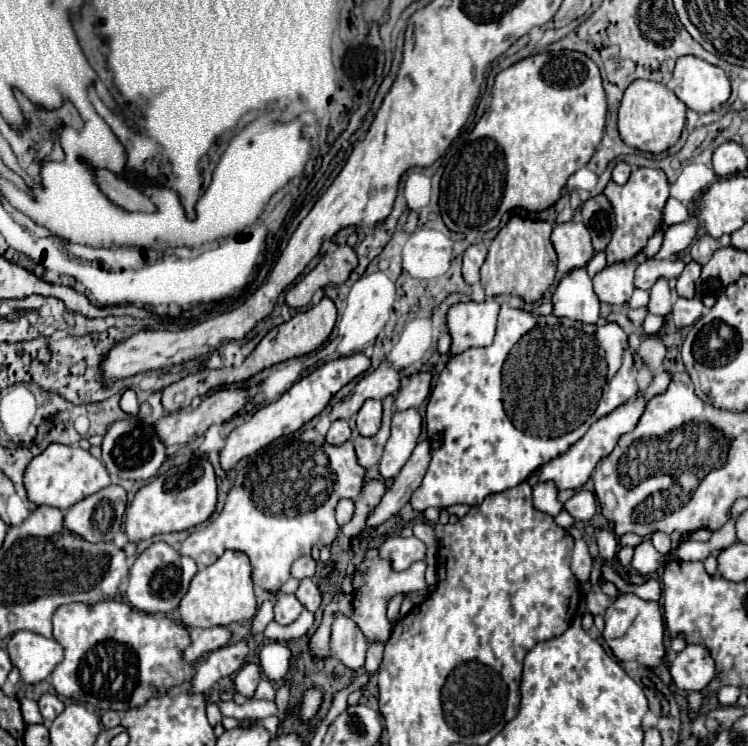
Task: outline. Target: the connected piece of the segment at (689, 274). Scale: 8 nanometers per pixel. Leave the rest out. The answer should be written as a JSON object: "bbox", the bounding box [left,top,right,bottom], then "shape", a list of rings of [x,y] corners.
{"bbox":[675,261,701,299],"shape":[[[691,261],[691,263],[685,265],[685,271],[677,279],[677,287],[675,287],[679,297],[683,297],[683,299],[691,299],[693,297],[693,285],[699,279],[699,275],[701,275],[701,265],[699,263]]]}

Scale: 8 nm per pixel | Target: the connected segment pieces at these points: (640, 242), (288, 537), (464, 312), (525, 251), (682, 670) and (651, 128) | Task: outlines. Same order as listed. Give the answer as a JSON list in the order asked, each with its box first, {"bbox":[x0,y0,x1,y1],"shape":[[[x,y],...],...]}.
[{"bbox":[603,167,669,265],"shape":[[[639,167],[631,173],[625,185],[617,185],[615,181],[609,181],[603,193],[613,207],[615,223],[617,223],[611,243],[607,245],[607,251],[605,251],[607,265],[613,265],[635,257],[639,251],[645,249],[649,237],[659,231],[661,219],[663,219],[663,207],[669,199],[669,181],[661,169]]]},{"bbox":[179,429,367,593],"shape":[[[315,429],[279,437],[251,457],[229,491],[223,511],[203,529],[193,531],[181,543],[179,553],[191,557],[199,569],[205,569],[225,549],[243,551],[253,567],[253,583],[277,593],[289,579],[291,563],[311,553],[313,539],[325,539],[325,545],[335,541],[339,531],[335,507],[339,499],[361,493],[367,471],[357,463],[351,441],[337,447],[329,445]]]},{"bbox":[449,301,500,355],"shape":[[[495,301],[457,303],[449,311],[453,355],[471,347],[487,347],[493,341],[500,304]]]},{"bbox":[481,217,557,303],"shape":[[[511,217],[509,223],[491,241],[487,259],[481,267],[481,285],[487,295],[517,295],[527,303],[535,303],[553,285],[557,273],[557,253],[551,245],[551,225],[547,221],[531,221]]]},{"bbox":[671,645,715,691],"shape":[[[687,645],[671,661],[671,677],[677,689],[703,691],[715,677],[715,661],[705,645]]]},{"bbox":[619,79,685,153],"shape":[[[637,79],[625,89],[625,95],[619,105],[619,135],[629,147],[635,147],[645,153],[663,153],[679,139],[685,127],[685,109],[685,103],[679,101],[669,87],[657,81]]]}]

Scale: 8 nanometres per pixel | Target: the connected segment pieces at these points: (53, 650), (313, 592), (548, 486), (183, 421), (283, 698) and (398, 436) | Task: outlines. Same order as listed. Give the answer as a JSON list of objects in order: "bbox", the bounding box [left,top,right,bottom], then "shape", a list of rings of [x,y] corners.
[{"bbox":[7,631,63,685],"shape":[[[17,631],[7,645],[11,663],[19,667],[23,683],[35,685],[51,675],[63,661],[63,647],[55,639],[31,631]]]},{"bbox":[295,579,321,613],"shape":[[[305,579],[305,581],[299,583],[299,587],[297,587],[297,591],[295,591],[295,597],[297,597],[299,603],[301,603],[305,609],[309,609],[311,613],[315,613],[317,607],[321,605],[321,593],[319,593],[319,589],[315,587],[315,583],[313,583],[311,579]]]},{"bbox":[533,481,563,515],"shape":[[[547,481],[547,483],[537,483],[535,489],[533,489],[533,501],[535,501],[535,507],[543,513],[549,513],[549,515],[557,515],[559,509],[563,509],[563,503],[559,503],[557,499],[557,493],[559,489],[555,487],[553,481]]]},{"bbox":[153,389,249,447],"shape":[[[219,389],[213,395],[205,397],[197,409],[189,409],[189,411],[187,409],[181,409],[181,411],[171,413],[171,415],[167,413],[159,421],[155,421],[153,427],[155,427],[159,439],[161,439],[161,443],[165,447],[175,445],[175,443],[191,443],[197,437],[201,437],[211,425],[229,421],[239,409],[243,409],[243,405],[247,403],[247,399],[249,399],[249,391],[247,389]]]},{"bbox":[275,685,289,725],"shape":[[[289,685],[277,689],[277,693],[275,693],[275,705],[277,705],[277,717],[279,717],[279,723],[283,725],[285,715],[287,715],[287,707],[289,707]]]},{"bbox":[379,409,421,479],"shape":[[[407,409],[407,411],[397,411],[391,419],[391,437],[385,445],[381,463],[379,463],[379,473],[383,479],[393,479],[403,465],[407,463],[409,455],[413,453],[419,435],[421,435],[421,415],[417,409]]]}]

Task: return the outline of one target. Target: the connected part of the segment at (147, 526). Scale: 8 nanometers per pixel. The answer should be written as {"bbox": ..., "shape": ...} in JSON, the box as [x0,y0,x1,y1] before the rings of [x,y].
{"bbox":[125,457,217,541],"shape":[[[193,457],[179,467],[171,467],[137,491],[133,503],[125,511],[125,533],[129,541],[141,541],[161,533],[185,531],[205,523],[213,515],[215,505],[217,485],[213,465],[205,457]]]}

